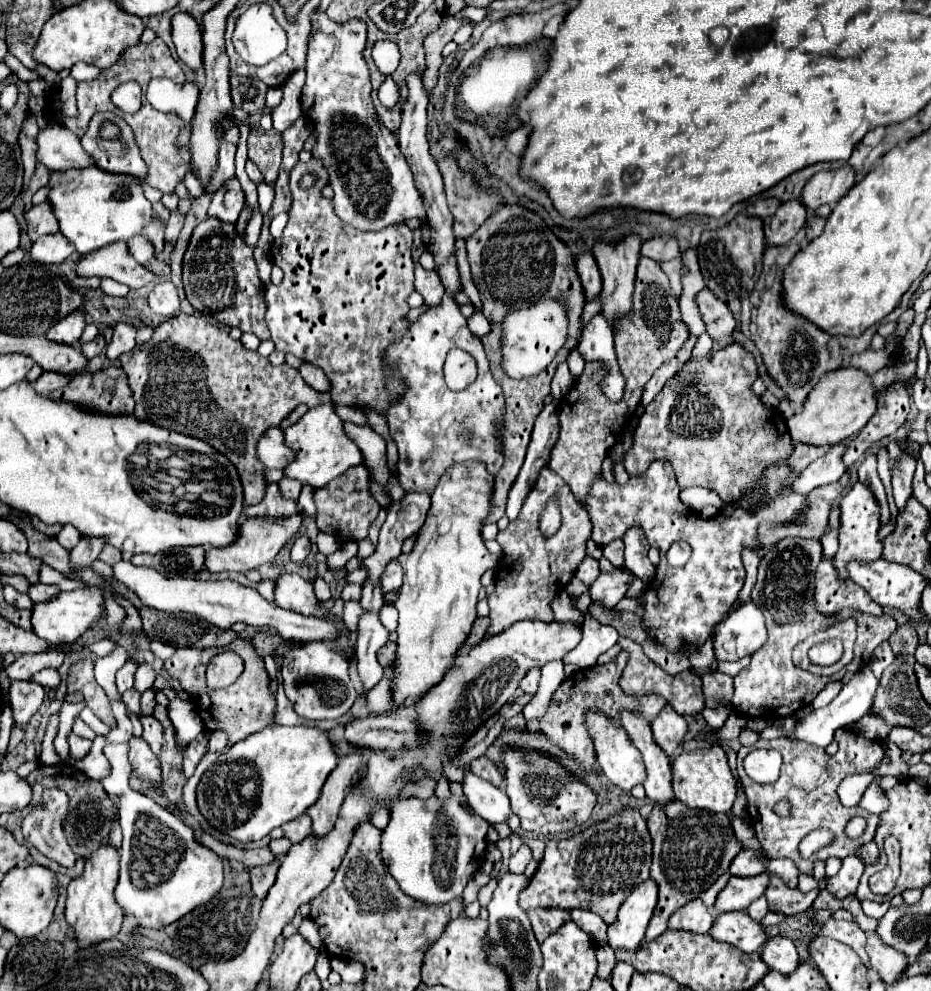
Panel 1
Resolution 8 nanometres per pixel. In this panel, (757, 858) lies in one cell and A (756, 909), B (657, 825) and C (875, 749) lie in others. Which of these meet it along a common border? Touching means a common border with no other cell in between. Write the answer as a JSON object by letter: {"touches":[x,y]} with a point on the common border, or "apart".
{"A":"apart","B":{"touches":[734,858]},"C":{"touches":[764,852]}}

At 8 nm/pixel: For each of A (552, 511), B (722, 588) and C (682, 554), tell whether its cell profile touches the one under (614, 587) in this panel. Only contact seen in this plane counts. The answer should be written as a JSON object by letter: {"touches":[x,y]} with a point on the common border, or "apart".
{"A":"apart","B":{"touches":[618,601]},"C":"apart"}

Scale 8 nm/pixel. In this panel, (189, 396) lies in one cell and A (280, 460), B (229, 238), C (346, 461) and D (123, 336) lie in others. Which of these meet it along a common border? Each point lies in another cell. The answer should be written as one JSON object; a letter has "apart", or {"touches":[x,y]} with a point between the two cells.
{"A":{"touches":[256,445]},"B":{"touches":[204,316]},"C":{"touches":[319,404]},"D":{"touches":[124,353]}}

